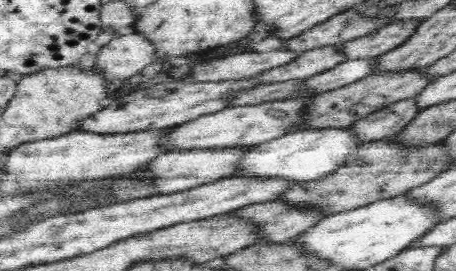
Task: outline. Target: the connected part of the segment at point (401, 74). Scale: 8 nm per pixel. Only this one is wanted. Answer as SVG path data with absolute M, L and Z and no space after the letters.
M431 66L381 70L381 72L373 72L368 77L341 88L319 93L316 98L313 98L315 105L312 106L311 110L312 118L308 125L301 126L301 129L353 126L358 120L369 117L389 104L401 99L418 96L420 92L423 92L429 84L439 77L429 72L431 72Z

